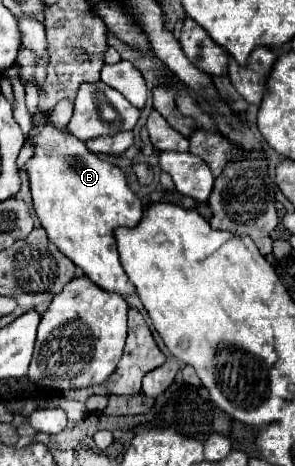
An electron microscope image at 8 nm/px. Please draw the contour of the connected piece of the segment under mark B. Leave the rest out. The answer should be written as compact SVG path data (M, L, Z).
M37 109L31 119L33 129L37 129L31 139L35 151L25 163L25 173L29 177L35 215L47 231L49 241L55 243L57 249L81 267L101 289L119 295L135 293L119 263L113 229L139 223L143 213L139 197L129 189L127 179L117 165L91 153L81 139L69 133L67 127L59 129L53 125L51 111Z

